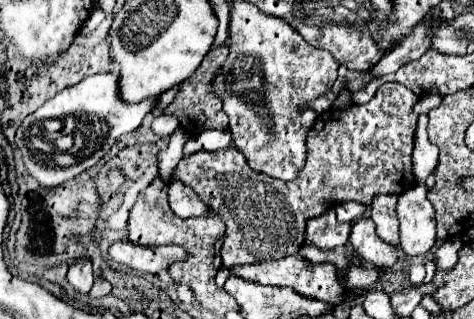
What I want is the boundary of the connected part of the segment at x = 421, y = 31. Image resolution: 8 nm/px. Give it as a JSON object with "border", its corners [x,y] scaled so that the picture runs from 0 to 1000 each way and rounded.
{"border":[[[880,82],[842,150],[825,157],[821,169],[812,169],[791,207],[787,207],[787,238],[808,238],[808,232],[825,232],[838,226],[850,201],[863,201],[880,182],[888,182],[897,163],[905,157],[905,113],[901,113],[901,82]]]}

